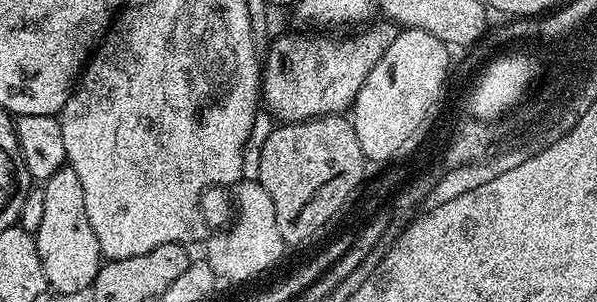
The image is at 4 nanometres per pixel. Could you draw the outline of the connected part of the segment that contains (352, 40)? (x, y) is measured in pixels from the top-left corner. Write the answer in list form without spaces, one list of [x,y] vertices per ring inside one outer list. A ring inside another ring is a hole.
[[[375,21],[367,33],[362,30],[348,39],[336,40],[314,34],[280,37],[271,46],[267,58],[265,55],[262,66],[262,98],[265,105],[267,102],[269,108],[280,117],[278,119],[285,123],[304,122],[310,118],[349,111],[368,72],[372,72],[376,60],[384,56],[388,44],[392,44],[394,39],[395,23],[381,21]]]

